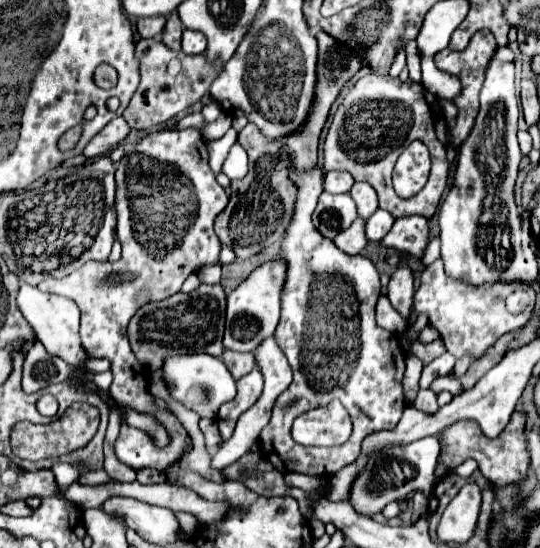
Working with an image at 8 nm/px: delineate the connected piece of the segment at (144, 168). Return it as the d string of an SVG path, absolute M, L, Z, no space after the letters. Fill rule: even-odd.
M185 128L185 130L157 130L147 134L143 140L135 144L133 150L129 150L119 162L117 162L117 172L115 172L115 182L117 182L117 198L115 198L115 210L117 210L117 238L123 244L123 256L117 262L87 262L79 270L63 276L63 278L47 278L39 284L39 290L43 292L53 292L53 294L63 294L67 298L73 298L75 304L81 310L81 342L85 350L91 356L97 358L109 358L111 362L111 372L113 372L113 384L109 388L109 394L119 400L119 404L125 406L135 406L135 410L151 410L155 418L159 418L167 430L171 430L171 446L167 450L155 450L151 446L151 438L143 434L141 430L135 430L131 426L121 426L119 438L115 442L115 454L121 462L129 464L131 468L153 468L159 472L167 472L169 466L175 462L175 458L183 452L185 442L187 442L187 432L181 426L181 422L167 412L161 412L155 408L151 394L147 392L147 382L149 382L149 372L143 364L137 362L135 354L131 352L129 340L127 340L127 322L135 314L137 308L141 308L147 302L163 300L167 296L173 296L175 292L181 290L181 284L185 278L203 266L217 264L217 256L221 250L221 242L217 234L213 232L213 220L217 214L221 214L229 202L227 192L217 184L211 168L209 168L209 152L201 140L201 134L197 128ZM131 272L135 278L129 282L123 282L119 286L107 286L107 280L111 274L127 274Z

